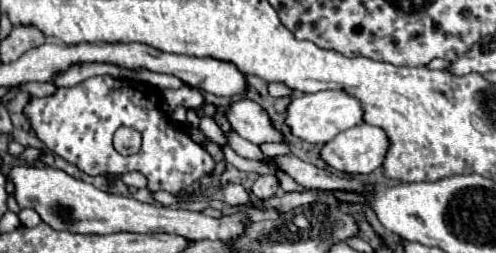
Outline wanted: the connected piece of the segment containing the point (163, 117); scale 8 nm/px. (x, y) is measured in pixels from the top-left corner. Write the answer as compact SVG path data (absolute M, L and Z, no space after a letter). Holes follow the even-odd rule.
M99 75L99 77L85 79L75 87L57 87L57 91L49 97L39 99L39 97L31 95L23 113L29 121L29 125L33 127L35 135L45 145L45 149L63 157L65 161L77 165L83 173L95 177L95 175L123 175L129 171L139 171L147 177L149 191L179 193L185 187L189 187L191 183L199 181L201 177L211 175L215 169L215 161L211 159L209 151L203 145L199 145L191 139L189 129L185 125L179 125L179 129L175 127L169 113L165 109L161 109L161 99L163 99L161 91L151 85L143 85L143 83L131 81L131 79L115 79L111 75ZM119 127L131 127L141 133L143 145L141 145L139 153L125 157L115 151L113 133Z

